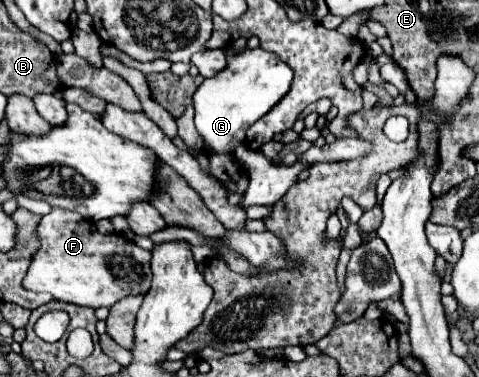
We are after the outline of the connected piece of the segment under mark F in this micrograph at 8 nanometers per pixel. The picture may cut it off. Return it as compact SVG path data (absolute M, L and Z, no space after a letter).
M52 209L36 227L40 249L32 255L22 287L34 293L50 293L54 299L86 305L112 307L126 295L146 293L152 283L150 251L140 249L120 233L102 235L92 221L64 209Z

